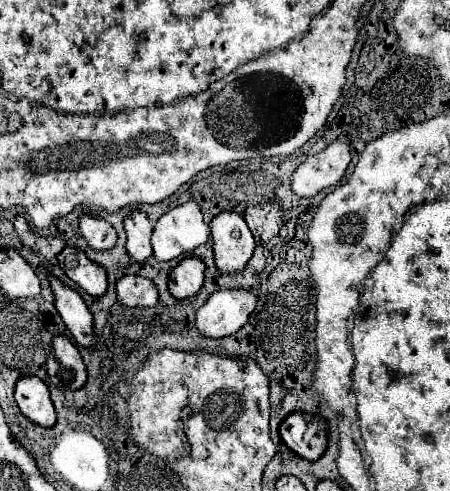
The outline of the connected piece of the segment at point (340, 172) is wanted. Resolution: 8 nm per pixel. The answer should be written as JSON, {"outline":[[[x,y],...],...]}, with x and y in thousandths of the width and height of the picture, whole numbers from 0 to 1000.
{"outline":[[[753,279],[744,291],[722,299],[713,312],[687,320],[669,332],[647,365],[647,389],[664,405],[700,401],[709,389],[740,381],[767,356],[767,344],[780,328],[771,279]]]}

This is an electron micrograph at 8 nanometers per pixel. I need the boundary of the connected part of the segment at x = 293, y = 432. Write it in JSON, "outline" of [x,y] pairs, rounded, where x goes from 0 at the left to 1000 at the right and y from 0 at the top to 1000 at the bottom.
{"outline":[[[647,841],[620,870],[629,902],[673,935],[700,939],[727,910],[727,874],[709,849]]]}

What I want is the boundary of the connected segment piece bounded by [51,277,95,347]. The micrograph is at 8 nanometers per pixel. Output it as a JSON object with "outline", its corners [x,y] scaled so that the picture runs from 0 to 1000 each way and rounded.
{"outline":[[[113,564],[113,589],[122,597],[122,625],[140,646],[153,678],[180,707],[207,707],[211,699],[211,670],[207,670],[207,642],[193,629],[180,601],[153,585],[144,585],[131,568]]]}

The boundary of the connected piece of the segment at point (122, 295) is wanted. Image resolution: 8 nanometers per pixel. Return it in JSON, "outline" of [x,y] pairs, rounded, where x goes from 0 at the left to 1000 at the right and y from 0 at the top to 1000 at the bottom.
{"outline":[[[278,560],[260,572],[260,609],[278,625],[344,625],[349,585],[340,572],[304,560]]]}

